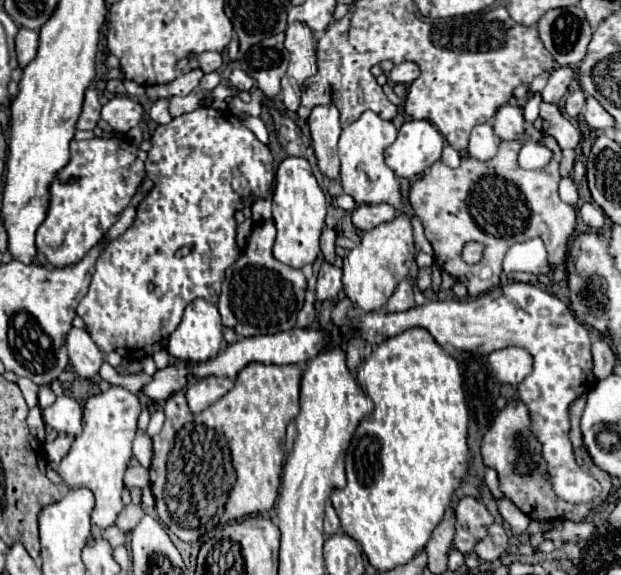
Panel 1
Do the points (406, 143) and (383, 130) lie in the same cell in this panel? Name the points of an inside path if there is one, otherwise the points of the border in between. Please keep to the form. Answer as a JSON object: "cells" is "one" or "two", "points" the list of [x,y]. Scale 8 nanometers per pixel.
{"cells":"two","points":[[398,130],[395,142],[384,151],[384,159],[387,166],[401,180]]}

